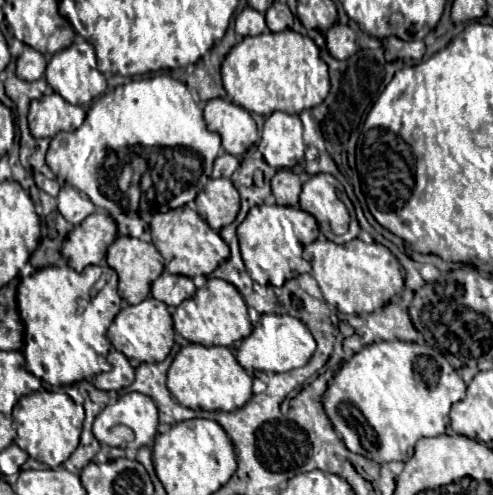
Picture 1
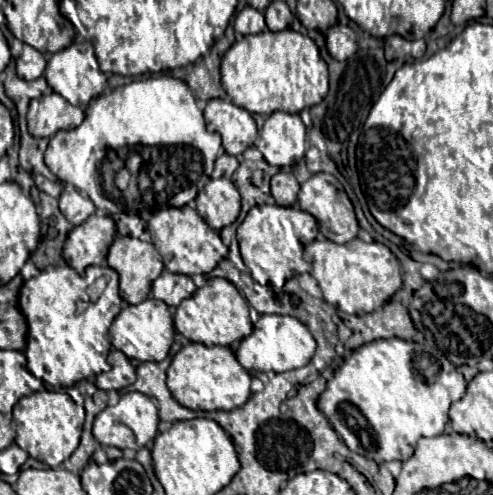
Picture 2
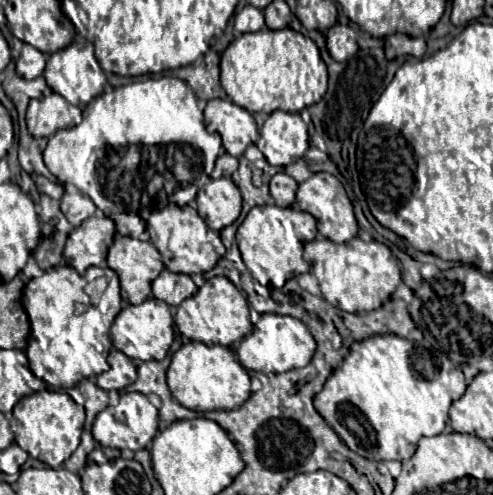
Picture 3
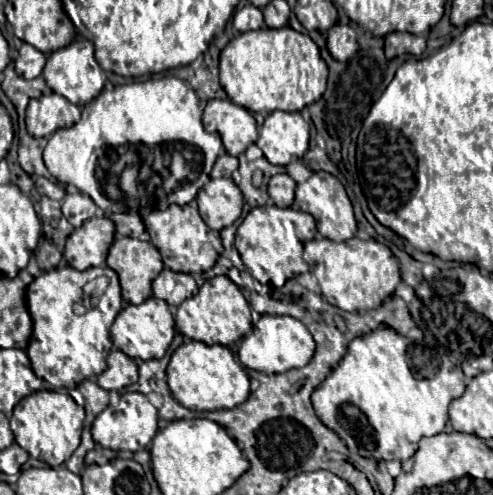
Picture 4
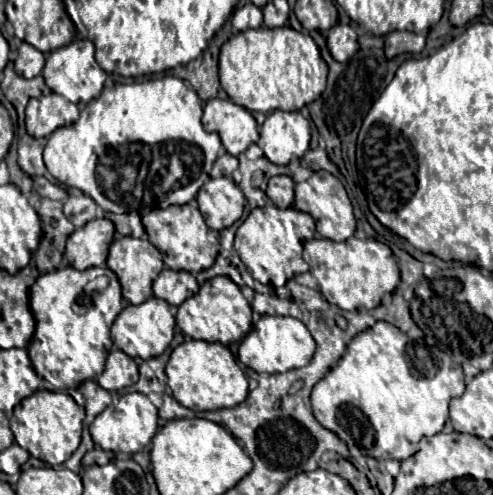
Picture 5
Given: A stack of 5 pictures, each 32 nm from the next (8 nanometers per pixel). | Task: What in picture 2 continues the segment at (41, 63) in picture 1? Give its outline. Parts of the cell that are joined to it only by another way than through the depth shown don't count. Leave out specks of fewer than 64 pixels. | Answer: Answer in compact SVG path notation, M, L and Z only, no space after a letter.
M24 44L24 52L16 60L18 76L24 78L24 80L36 80L36 78L40 78L44 74L44 68L46 68L44 54L38 52L36 48Z

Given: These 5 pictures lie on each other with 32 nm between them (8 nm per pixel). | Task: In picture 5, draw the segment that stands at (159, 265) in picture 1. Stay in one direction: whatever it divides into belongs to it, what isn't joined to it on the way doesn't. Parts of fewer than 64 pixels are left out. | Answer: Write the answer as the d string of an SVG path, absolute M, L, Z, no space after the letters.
M116 238L110 246L108 268L122 284L122 296L130 304L142 304L152 296L152 282L162 272L162 254L148 240Z

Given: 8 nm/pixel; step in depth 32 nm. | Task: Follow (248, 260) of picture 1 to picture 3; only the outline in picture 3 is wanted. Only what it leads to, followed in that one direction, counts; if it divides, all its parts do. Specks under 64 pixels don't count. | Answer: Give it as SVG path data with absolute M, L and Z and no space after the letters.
M256 206L238 226L236 244L248 271L260 284L272 284L274 288L282 288L288 278L310 270L310 266L302 258L302 248L304 242L314 240L316 234L316 220L308 212L302 212L298 208Z

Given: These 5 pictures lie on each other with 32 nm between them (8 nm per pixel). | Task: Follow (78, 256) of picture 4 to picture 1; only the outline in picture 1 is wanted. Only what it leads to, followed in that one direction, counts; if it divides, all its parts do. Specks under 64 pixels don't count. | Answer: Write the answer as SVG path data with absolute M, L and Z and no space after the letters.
M94 212L68 234L62 246L62 256L76 272L82 272L90 264L100 264L114 238L116 222L108 214Z

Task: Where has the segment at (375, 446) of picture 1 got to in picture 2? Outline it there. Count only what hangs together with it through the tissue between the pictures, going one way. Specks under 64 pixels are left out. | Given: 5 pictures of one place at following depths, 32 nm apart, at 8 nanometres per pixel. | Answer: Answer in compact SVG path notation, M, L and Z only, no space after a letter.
M378 338L352 350L344 364L328 380L324 392L318 396L316 404L320 412L328 418L336 434L346 442L346 446L370 460L408 460L414 454L416 442L422 436L438 436L444 432L448 422L448 408L454 400L460 400L466 392L464 376L452 366L452 362L434 346L422 346L414 340L402 338Z

